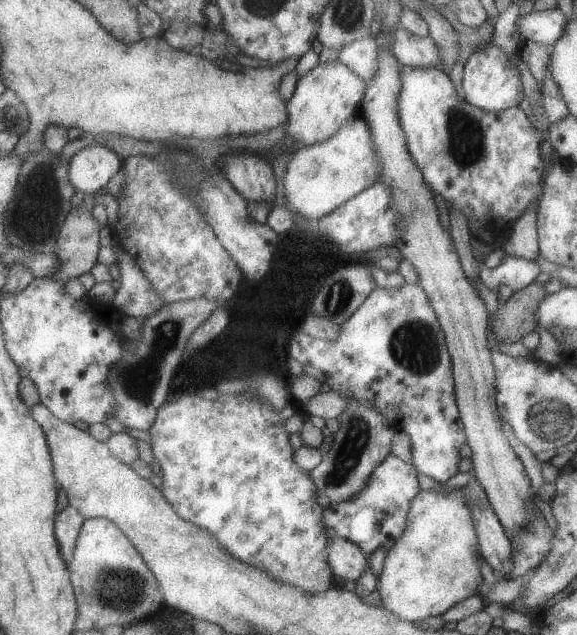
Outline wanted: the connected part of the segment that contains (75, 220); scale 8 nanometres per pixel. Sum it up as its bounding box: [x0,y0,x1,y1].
[55,206,105,283]

